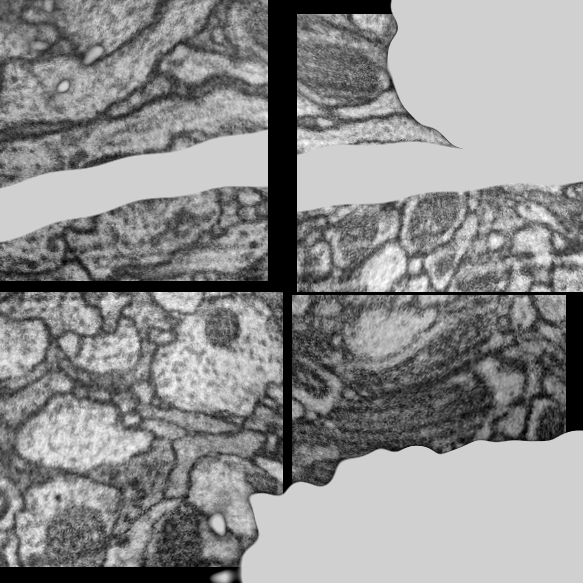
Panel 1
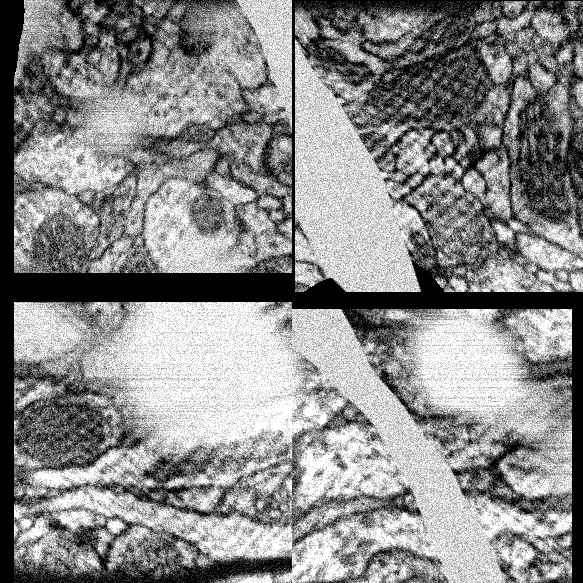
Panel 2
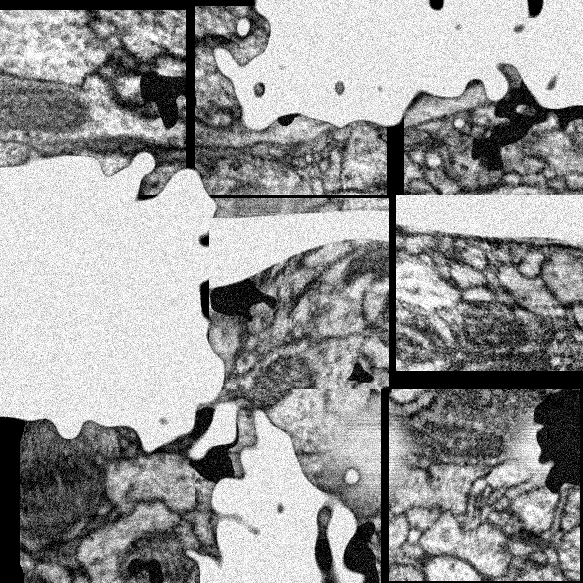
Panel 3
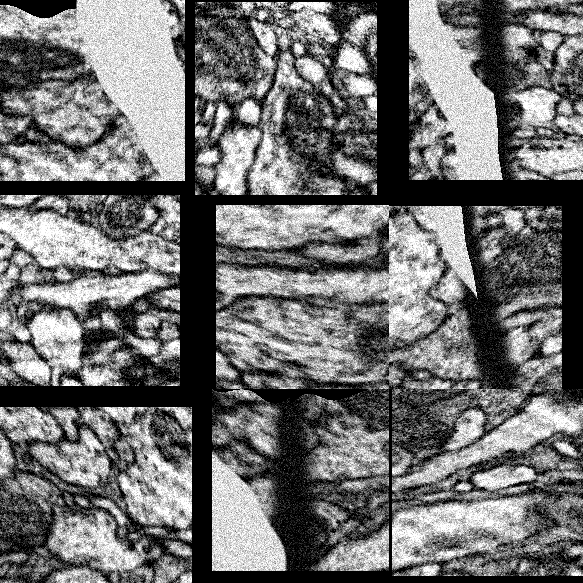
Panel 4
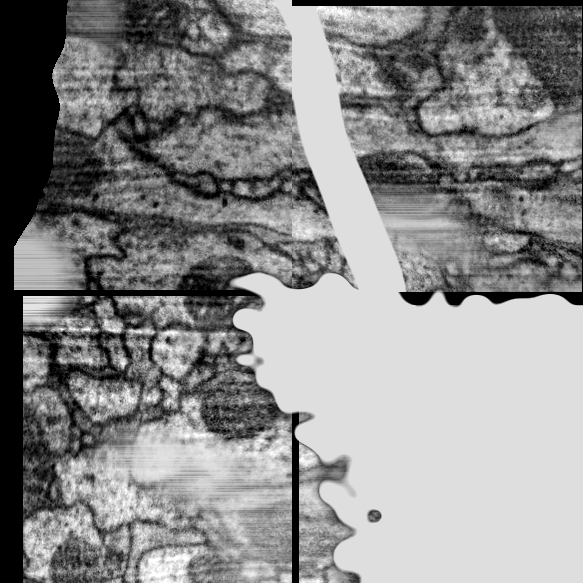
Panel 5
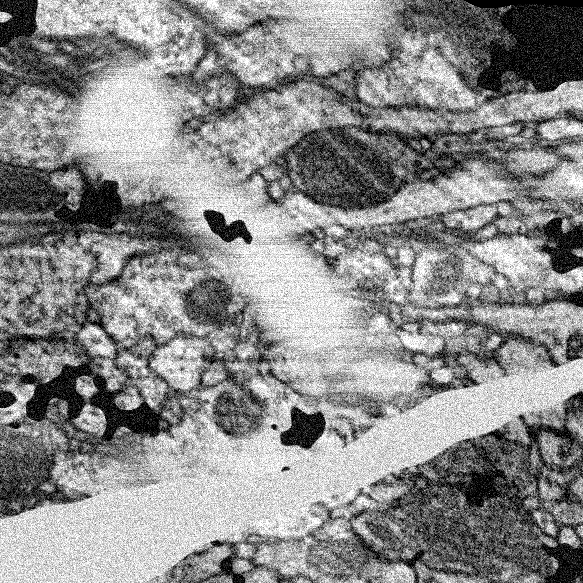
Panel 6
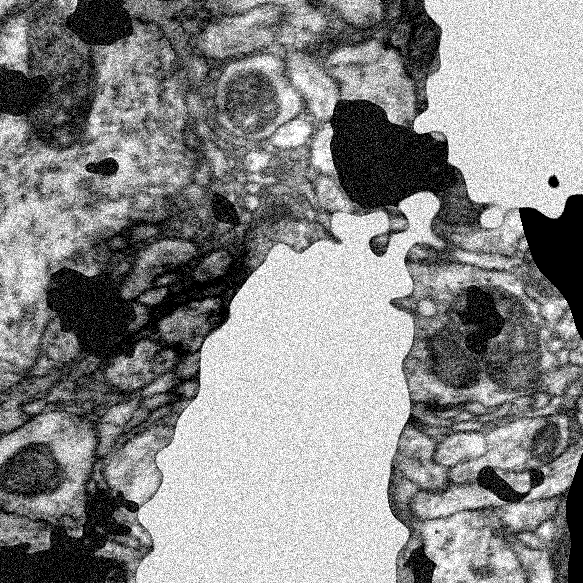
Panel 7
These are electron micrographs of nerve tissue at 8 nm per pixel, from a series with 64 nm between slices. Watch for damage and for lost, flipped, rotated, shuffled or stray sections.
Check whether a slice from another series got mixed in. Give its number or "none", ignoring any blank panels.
7

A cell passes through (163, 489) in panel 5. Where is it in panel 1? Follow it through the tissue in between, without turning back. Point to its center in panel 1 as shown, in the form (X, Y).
(69, 434)

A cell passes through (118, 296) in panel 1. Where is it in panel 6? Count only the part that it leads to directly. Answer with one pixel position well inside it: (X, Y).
(113, 377)

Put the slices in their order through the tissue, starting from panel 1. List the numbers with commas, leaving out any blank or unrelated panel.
1, 2, 4, 6, 3, 5

